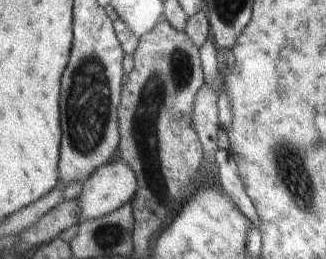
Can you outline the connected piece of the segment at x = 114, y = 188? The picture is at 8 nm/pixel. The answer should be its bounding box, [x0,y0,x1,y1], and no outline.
[78,157,140,221]

